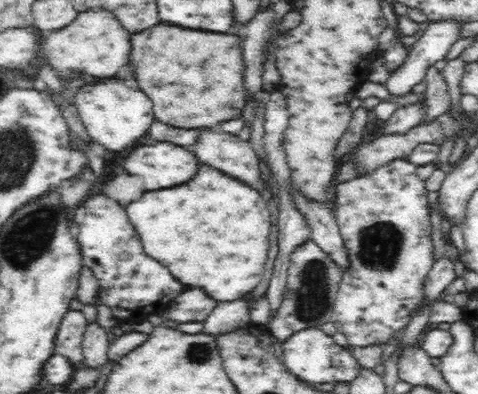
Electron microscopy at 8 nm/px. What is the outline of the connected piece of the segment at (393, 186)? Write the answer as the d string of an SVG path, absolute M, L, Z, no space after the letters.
M400 158L378 166L366 175L338 184L336 188L337 204L334 215L349 255L349 266L343 272L331 321L337 331L346 336L350 345L382 345L395 331L404 329L410 323L410 311L419 306L421 299L428 295L424 283L434 263L430 236L432 221L428 207L429 191L416 169L418 166L414 163Z

